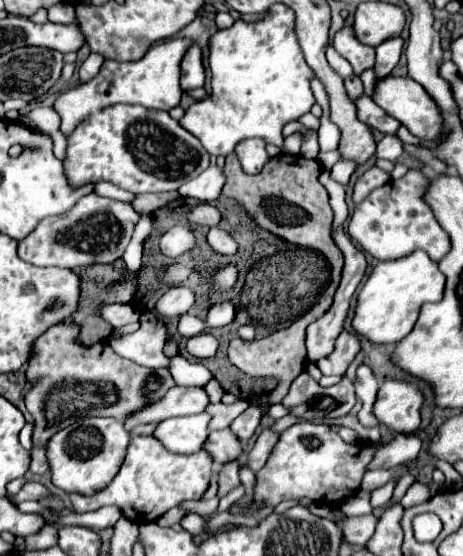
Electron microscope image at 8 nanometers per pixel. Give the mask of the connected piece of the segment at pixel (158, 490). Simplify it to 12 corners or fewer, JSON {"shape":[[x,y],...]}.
{"shape":[[132,436],[120,472],[76,512],[112,504],[156,522],[210,484],[212,456]]}

